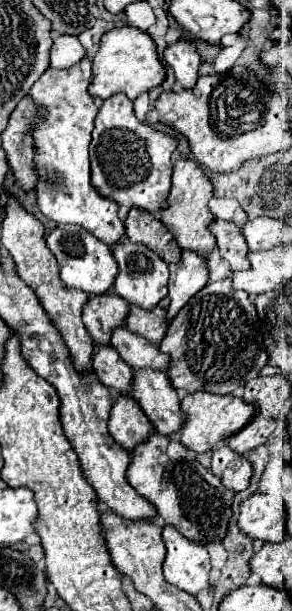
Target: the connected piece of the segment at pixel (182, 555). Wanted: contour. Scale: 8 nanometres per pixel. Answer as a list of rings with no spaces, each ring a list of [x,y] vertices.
[[[164,524],[162,538],[166,544],[164,578],[188,594],[198,594],[210,586],[210,556],[204,544],[190,540],[176,526]]]

